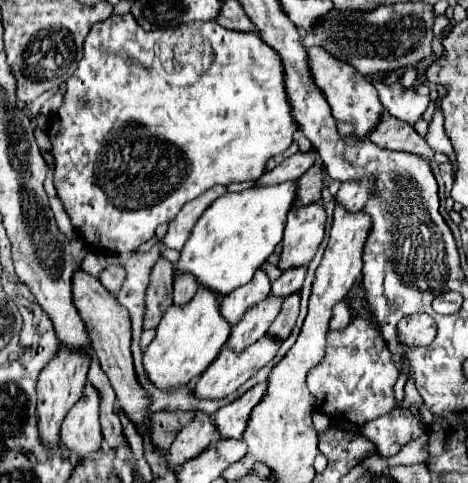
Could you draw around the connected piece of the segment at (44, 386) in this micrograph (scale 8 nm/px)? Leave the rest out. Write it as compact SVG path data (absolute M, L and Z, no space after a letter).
M66 345L58 347L58 353L54 355L54 361L42 369L38 377L38 429L40 437L46 445L56 447L60 443L60 423L64 415L70 411L70 407L82 397L82 389L86 383L86 357L78 357L72 349L66 349Z

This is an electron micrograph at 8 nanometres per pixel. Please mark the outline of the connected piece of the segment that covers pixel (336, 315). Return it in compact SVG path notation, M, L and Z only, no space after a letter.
M340 301L332 309L332 319L330 319L330 329L344 329L350 321L350 307L348 301Z

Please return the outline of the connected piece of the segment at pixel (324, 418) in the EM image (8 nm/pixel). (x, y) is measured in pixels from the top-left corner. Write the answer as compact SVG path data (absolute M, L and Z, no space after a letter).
M316 411L312 414L312 422L316 431L318 432L318 435L321 435L331 426L331 418L328 417L327 415L320 414Z

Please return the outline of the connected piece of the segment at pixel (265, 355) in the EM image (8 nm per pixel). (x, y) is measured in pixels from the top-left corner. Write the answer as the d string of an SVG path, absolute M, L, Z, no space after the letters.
M266 333L266 337L258 339L254 345L250 345L248 349L244 349L242 353L230 349L228 345L220 351L220 355L212 361L212 365L198 377L196 385L194 385L194 393L196 397L202 397L202 399L220 399L220 397L226 397L230 393L234 393L242 383L246 383L256 371L260 371L268 361L272 361L272 357L278 353L282 341L274 341L274 337L270 337Z

